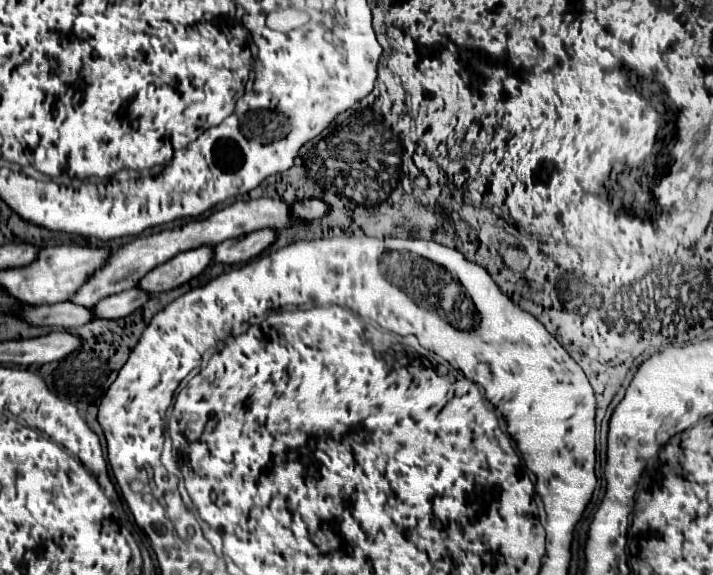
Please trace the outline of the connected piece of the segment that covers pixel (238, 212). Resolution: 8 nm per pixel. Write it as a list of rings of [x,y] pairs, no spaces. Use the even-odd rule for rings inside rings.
[[[259,197],[259,199],[249,199],[249,201],[239,199],[239,201],[231,203],[231,205],[227,205],[225,209],[219,209],[219,211],[211,213],[209,217],[189,221],[189,223],[177,227],[177,229],[165,229],[165,231],[153,233],[149,237],[137,237],[131,243],[115,249],[111,253],[107,265],[101,267],[97,273],[93,273],[89,277],[89,281],[71,299],[77,305],[93,307],[93,305],[97,305],[97,301],[101,301],[101,299],[105,299],[109,295],[115,295],[115,293],[121,293],[121,291],[137,287],[139,281],[151,269],[155,269],[157,265],[169,261],[171,257],[175,257],[181,251],[195,249],[195,247],[201,247],[201,245],[217,245],[217,243],[221,243],[225,239],[239,237],[243,233],[251,233],[251,231],[257,231],[257,229],[263,229],[263,227],[271,227],[271,229],[281,231],[281,229],[285,229],[289,225],[295,225],[295,223],[301,223],[301,221],[293,221],[289,217],[289,207],[283,201],[269,199],[269,197]]]

